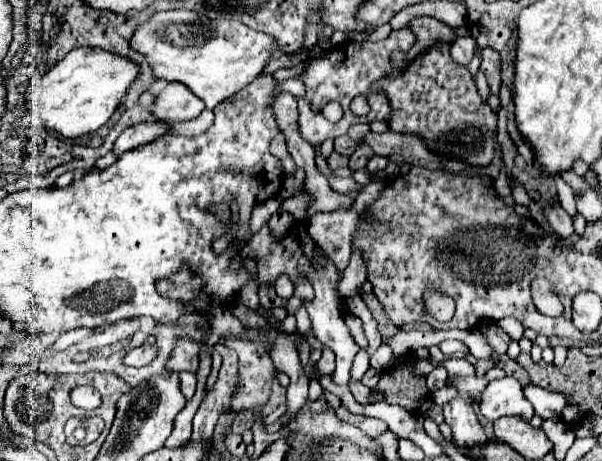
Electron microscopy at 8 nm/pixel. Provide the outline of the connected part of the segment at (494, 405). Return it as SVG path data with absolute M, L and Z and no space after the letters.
M514 376L492 380L486 386L480 402L480 412L492 422L500 416L522 416L524 420L534 416L534 408L524 398L524 388Z

